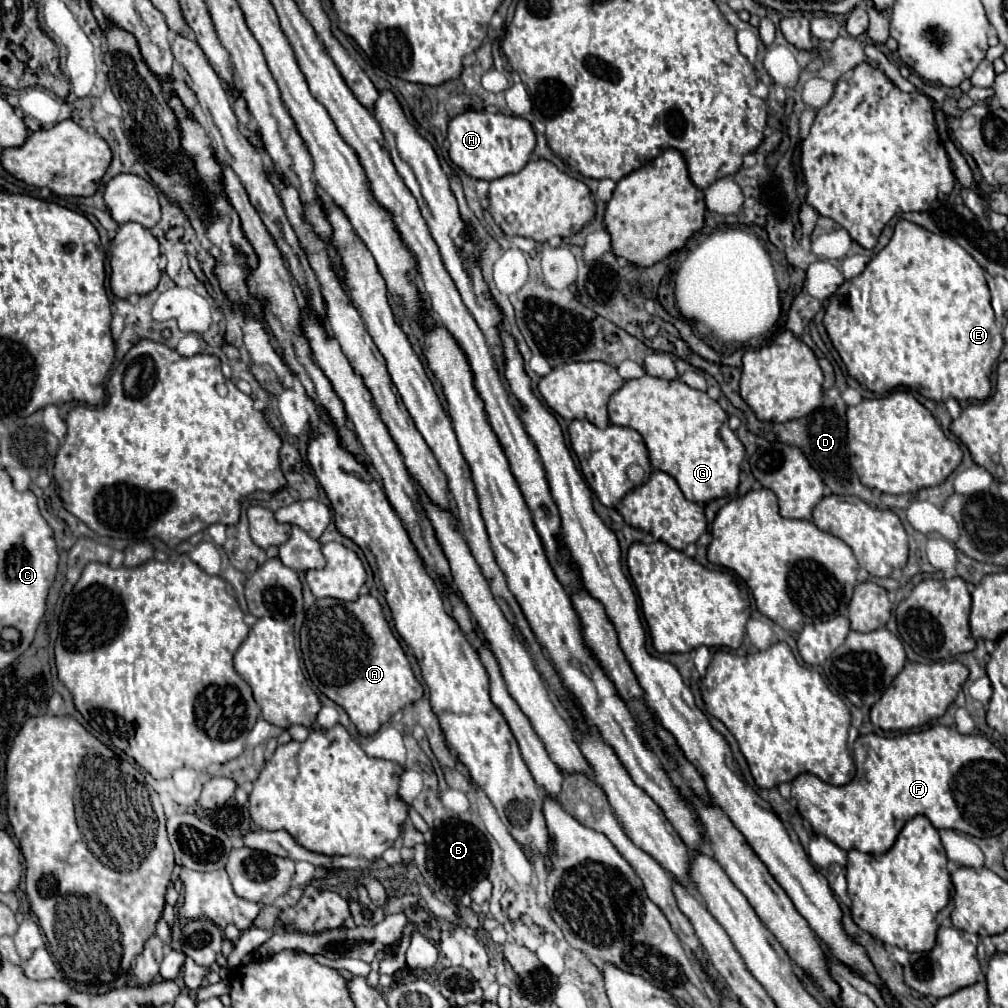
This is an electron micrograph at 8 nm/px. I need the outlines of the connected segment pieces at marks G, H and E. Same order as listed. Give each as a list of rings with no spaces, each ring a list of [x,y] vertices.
[[[645,374],[643,378],[627,380],[609,398],[609,420],[617,426],[633,428],[643,436],[649,450],[651,466],[673,476],[687,500],[693,500],[695,504],[707,504],[715,498],[735,496],[745,448],[737,438],[737,434],[729,428],[727,412],[715,400],[711,400],[707,392],[693,390],[681,380],[661,380]]]
[[[467,110],[449,122],[449,158],[473,178],[495,180],[519,172],[535,148],[535,132],[525,118],[489,113],[486,110]]]
[[[900,219],[897,226],[895,226],[891,242],[867,264],[865,272],[861,276],[853,278],[853,282],[845,280],[841,284],[841,288],[829,298],[829,306],[827,306],[823,324],[827,328],[827,334],[833,342],[833,346],[835,346],[835,350],[843,358],[843,362],[847,366],[847,372],[861,386],[867,386],[876,395],[887,394],[897,389],[897,386],[903,386],[903,388],[909,390],[916,390],[929,400],[949,400],[949,396],[955,398],[955,400],[985,400],[991,392],[991,380],[989,380],[991,366],[997,362],[999,352],[1003,348],[1003,328],[997,324],[989,300],[991,300],[991,294],[989,294],[989,288],[987,288],[987,282],[985,282],[985,272],[967,250],[963,250],[957,242],[953,242],[945,236],[933,234],[933,232],[913,224],[913,222]]]

